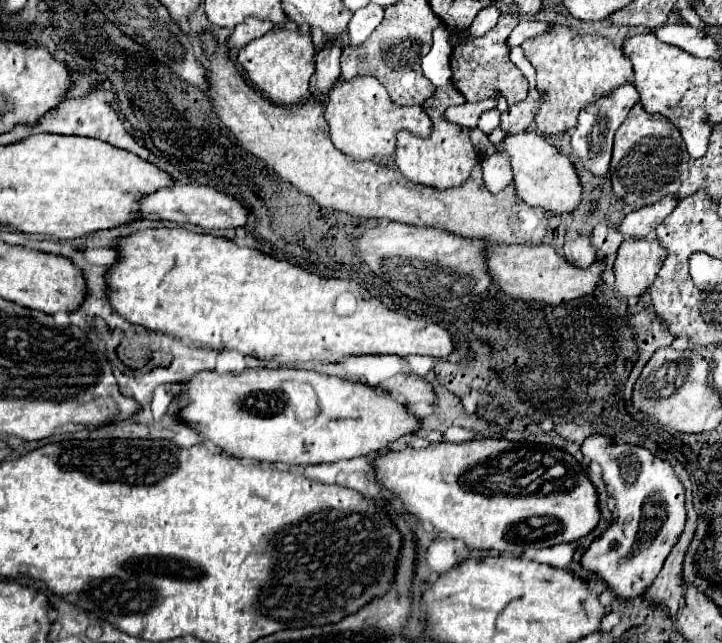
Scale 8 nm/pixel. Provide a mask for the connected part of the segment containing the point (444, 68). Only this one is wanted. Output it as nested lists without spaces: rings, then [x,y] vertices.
[[[436,28],[434,30],[434,44],[432,50],[422,58],[422,70],[424,76],[434,84],[434,86],[450,86],[452,84],[452,68],[450,68],[450,54],[452,48],[448,44],[450,32],[446,28]]]

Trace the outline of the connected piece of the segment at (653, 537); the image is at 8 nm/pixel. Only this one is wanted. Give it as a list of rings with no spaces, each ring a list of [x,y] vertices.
[[[590,436],[580,450],[588,462],[600,466],[602,480],[606,486],[612,486],[612,498],[616,500],[612,522],[604,534],[592,540],[580,564],[588,572],[598,574],[618,598],[634,600],[652,586],[668,550],[672,550],[684,528],[684,488],[672,466],[646,448],[614,442],[606,436]]]

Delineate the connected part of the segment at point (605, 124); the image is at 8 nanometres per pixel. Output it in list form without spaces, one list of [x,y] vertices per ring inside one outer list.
[[[626,82],[624,86],[616,88],[610,96],[598,98],[592,106],[586,106],[580,116],[578,116],[578,124],[572,130],[572,138],[570,138],[570,146],[574,156],[580,158],[582,166],[592,172],[592,176],[596,178],[604,178],[608,176],[608,168],[610,168],[610,158],[612,158],[612,138],[616,128],[624,122],[624,118],[628,116],[630,108],[638,102],[638,90],[634,88],[632,82]]]

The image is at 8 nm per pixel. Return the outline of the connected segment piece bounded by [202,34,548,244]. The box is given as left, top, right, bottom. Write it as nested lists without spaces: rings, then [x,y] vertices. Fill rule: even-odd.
[[[210,34],[202,38],[210,76],[210,102],[220,120],[232,130],[240,146],[272,166],[278,176],[292,182],[300,192],[312,196],[320,206],[348,212],[364,218],[386,218],[412,226],[444,228],[464,238],[484,238],[494,244],[540,244],[548,218],[542,208],[528,206],[514,194],[510,184],[498,194],[486,190],[480,164],[472,170],[468,182],[456,190],[436,190],[406,180],[398,170],[376,162],[356,162],[342,154],[330,140],[322,104],[314,98],[292,106],[276,106],[250,88],[228,58],[224,42],[216,42]]]

